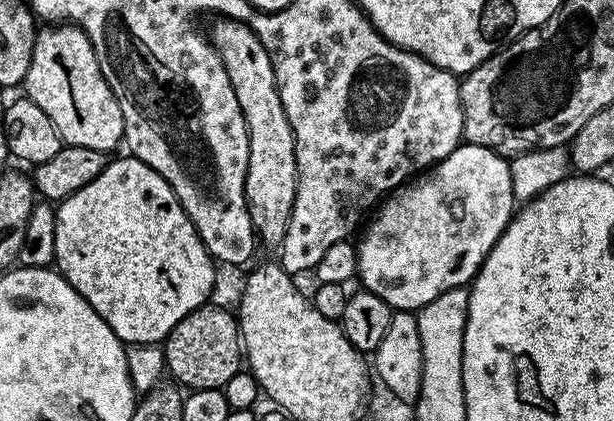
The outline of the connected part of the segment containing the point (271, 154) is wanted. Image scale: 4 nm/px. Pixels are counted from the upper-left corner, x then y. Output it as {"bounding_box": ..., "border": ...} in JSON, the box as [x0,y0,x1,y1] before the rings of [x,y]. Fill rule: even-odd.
{"bounding_box":[208,17,298,247],"border":[[[219,17],[217,21],[208,30],[208,37],[226,66],[248,132],[248,172],[244,180],[248,216],[261,245],[263,242],[266,246],[277,247],[286,235],[298,187],[294,130],[280,100],[272,60],[256,32],[231,18]]]}

